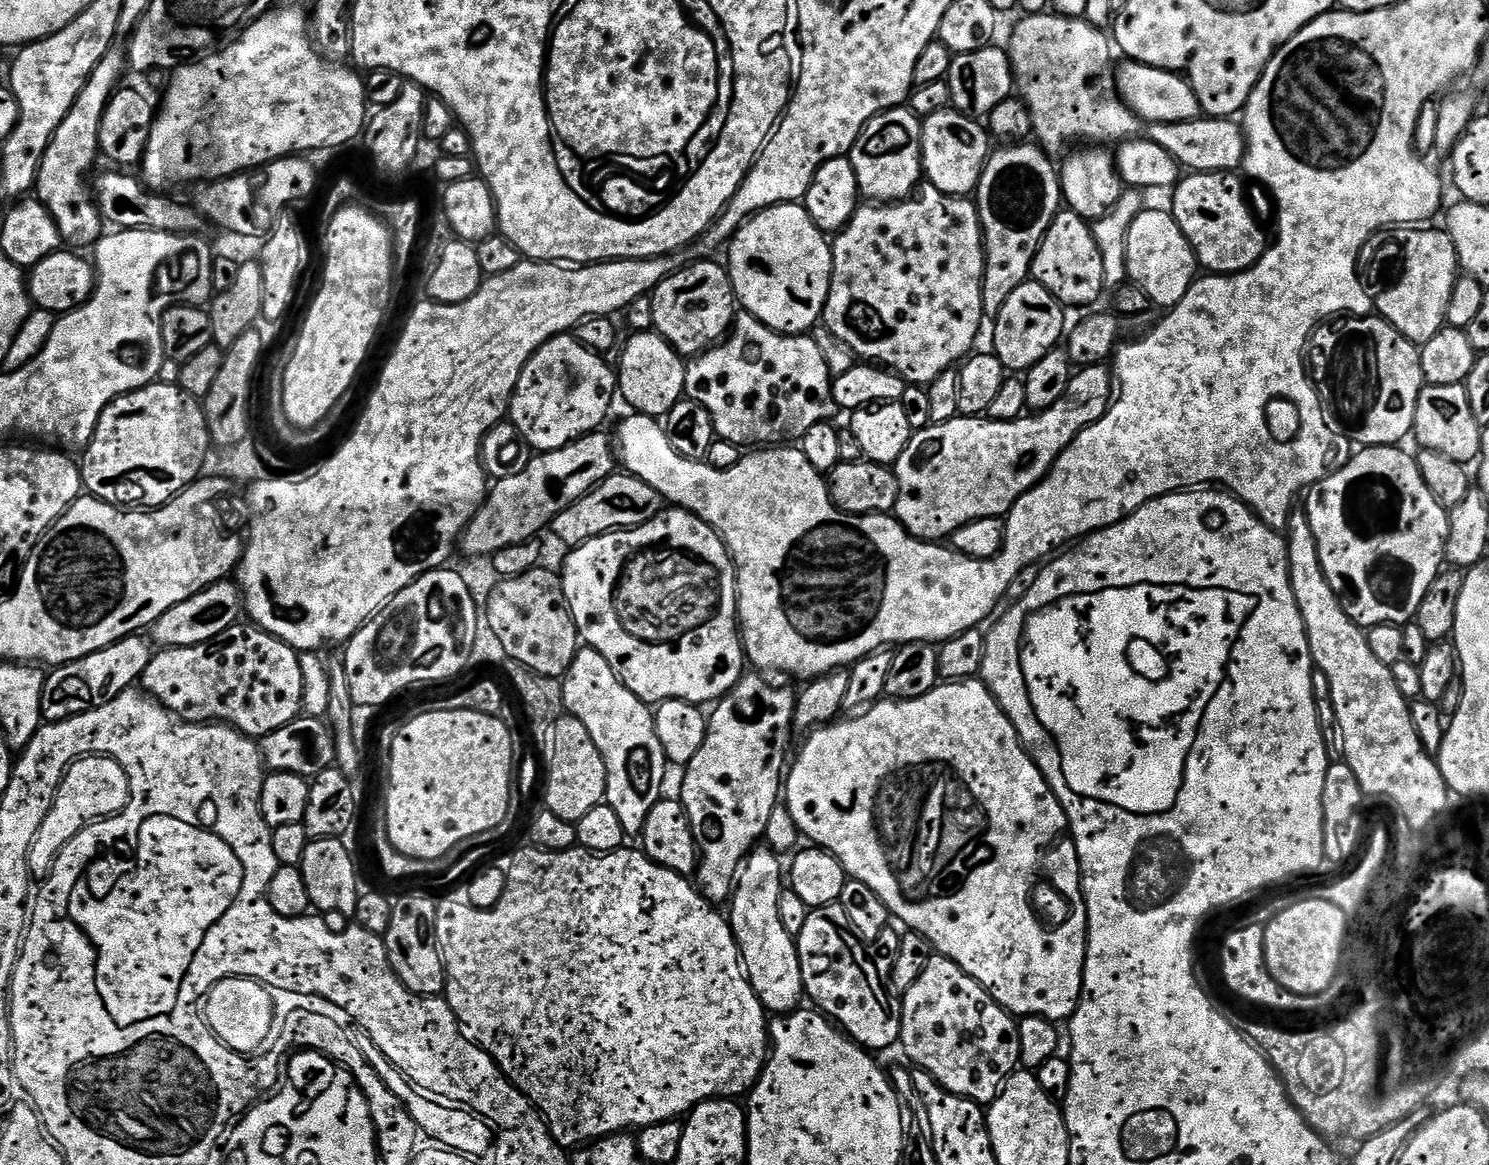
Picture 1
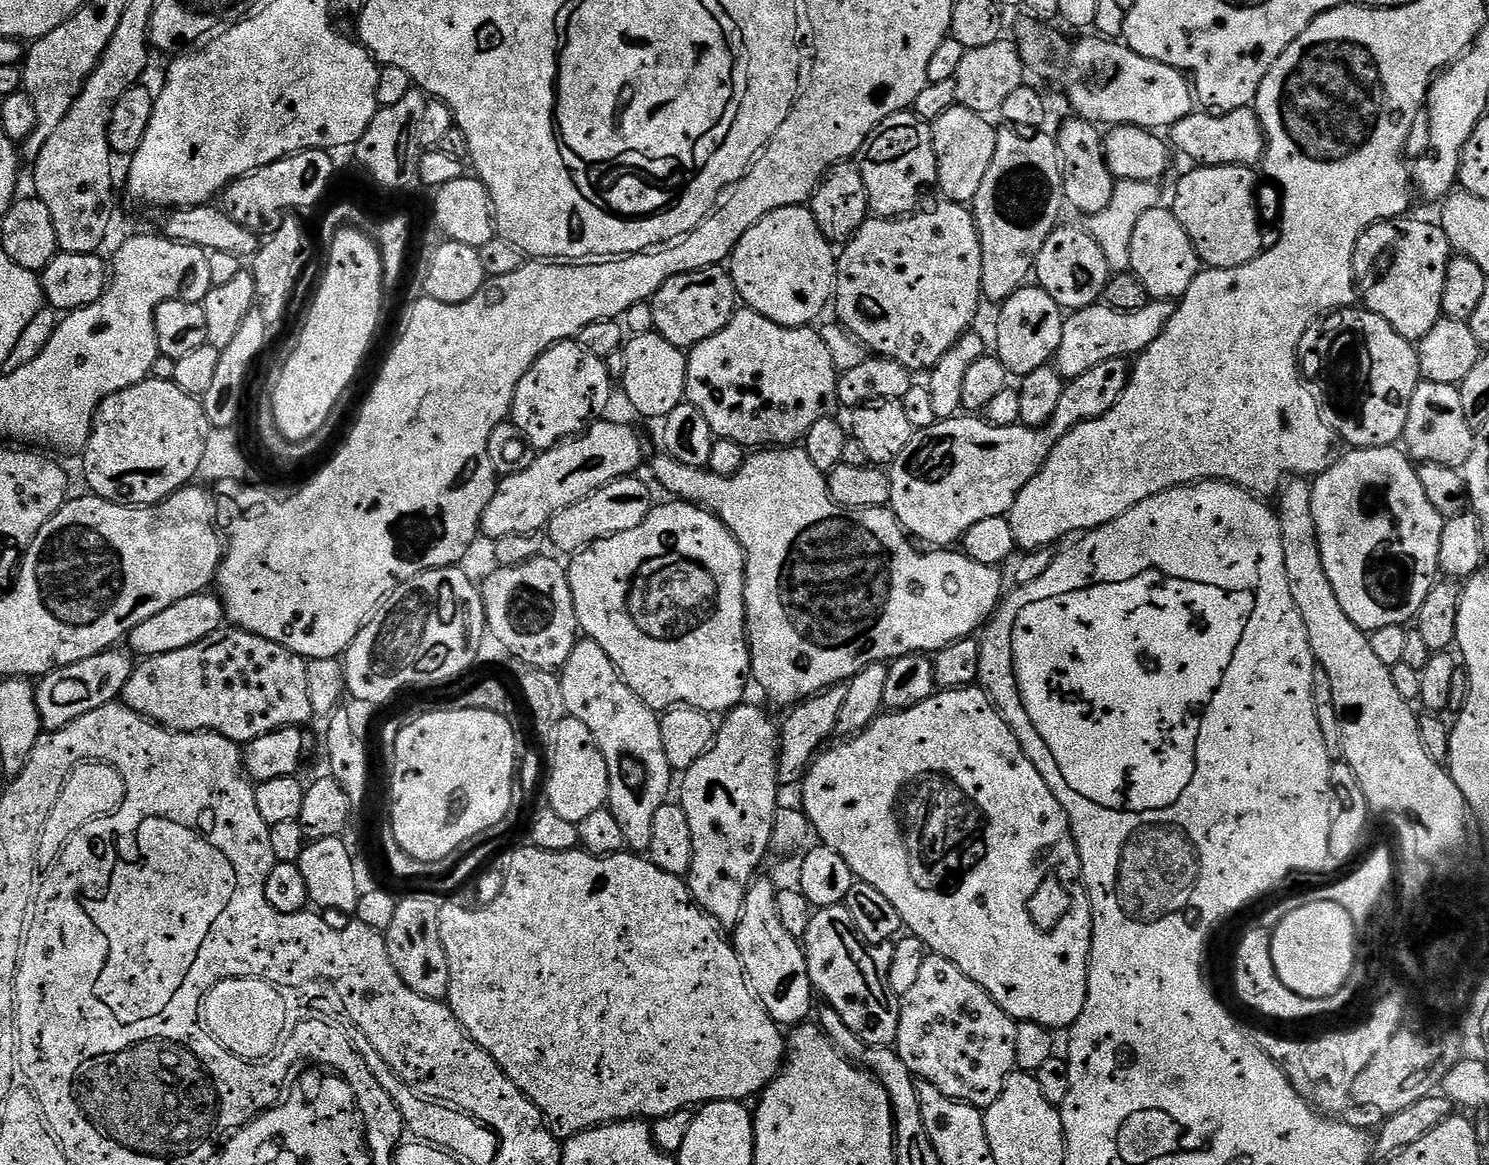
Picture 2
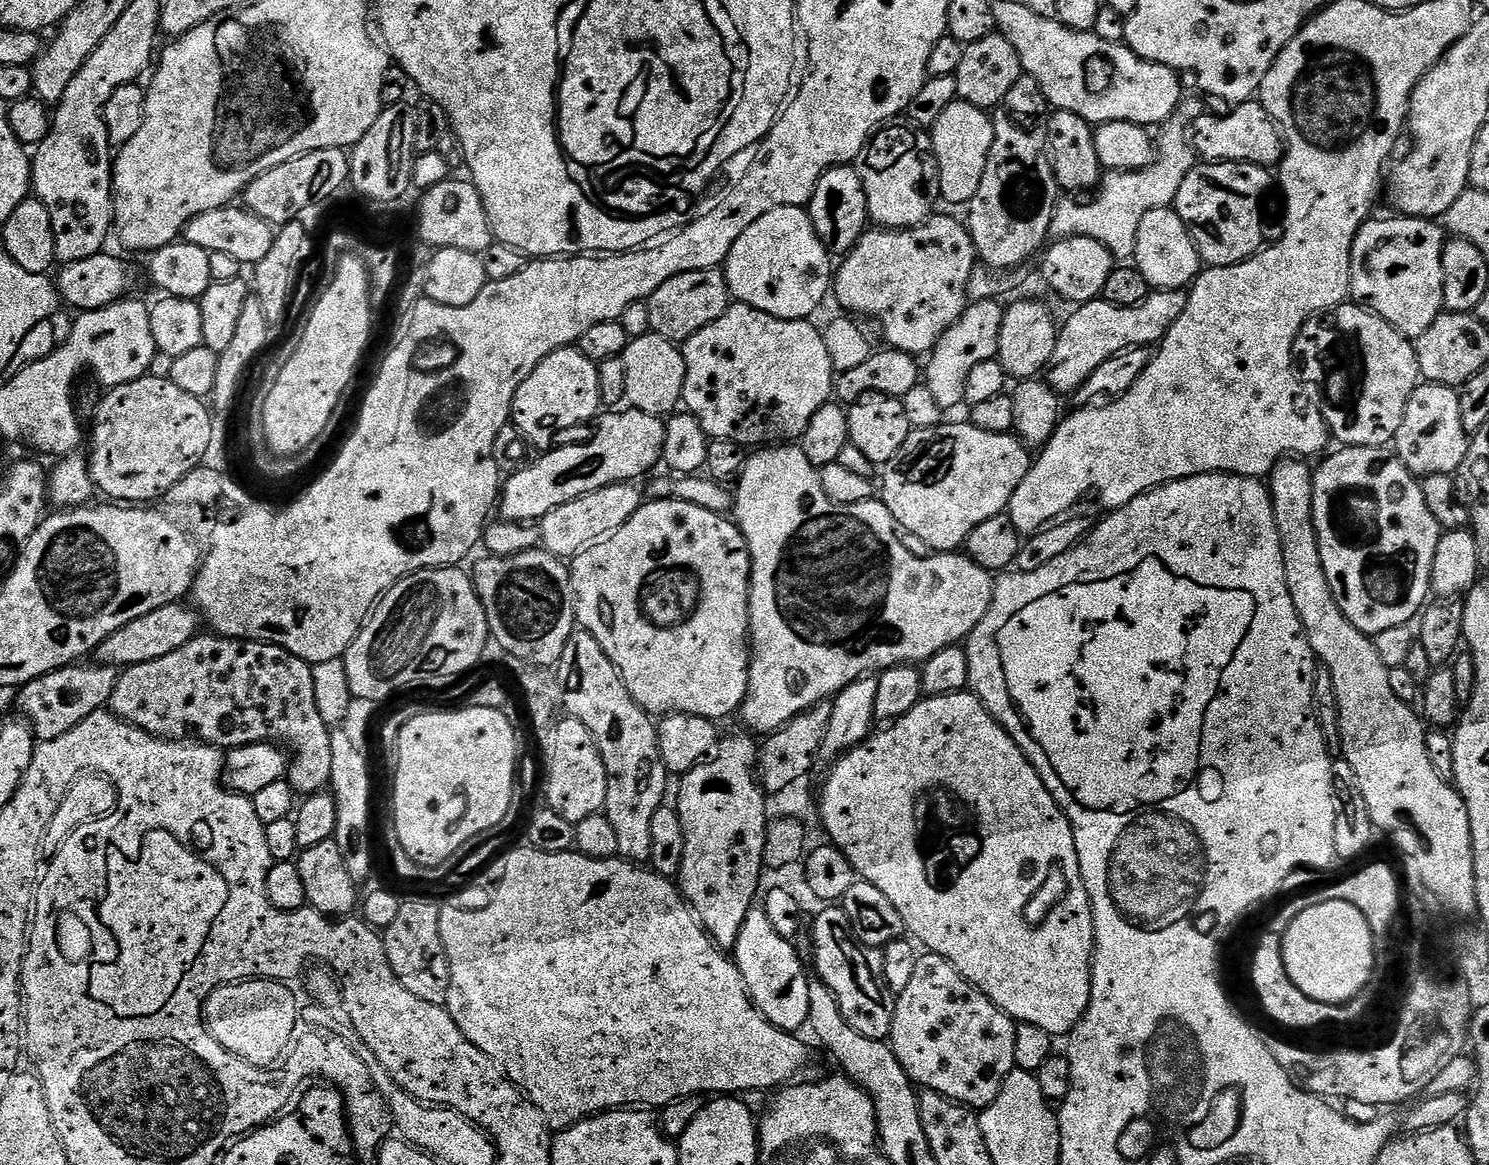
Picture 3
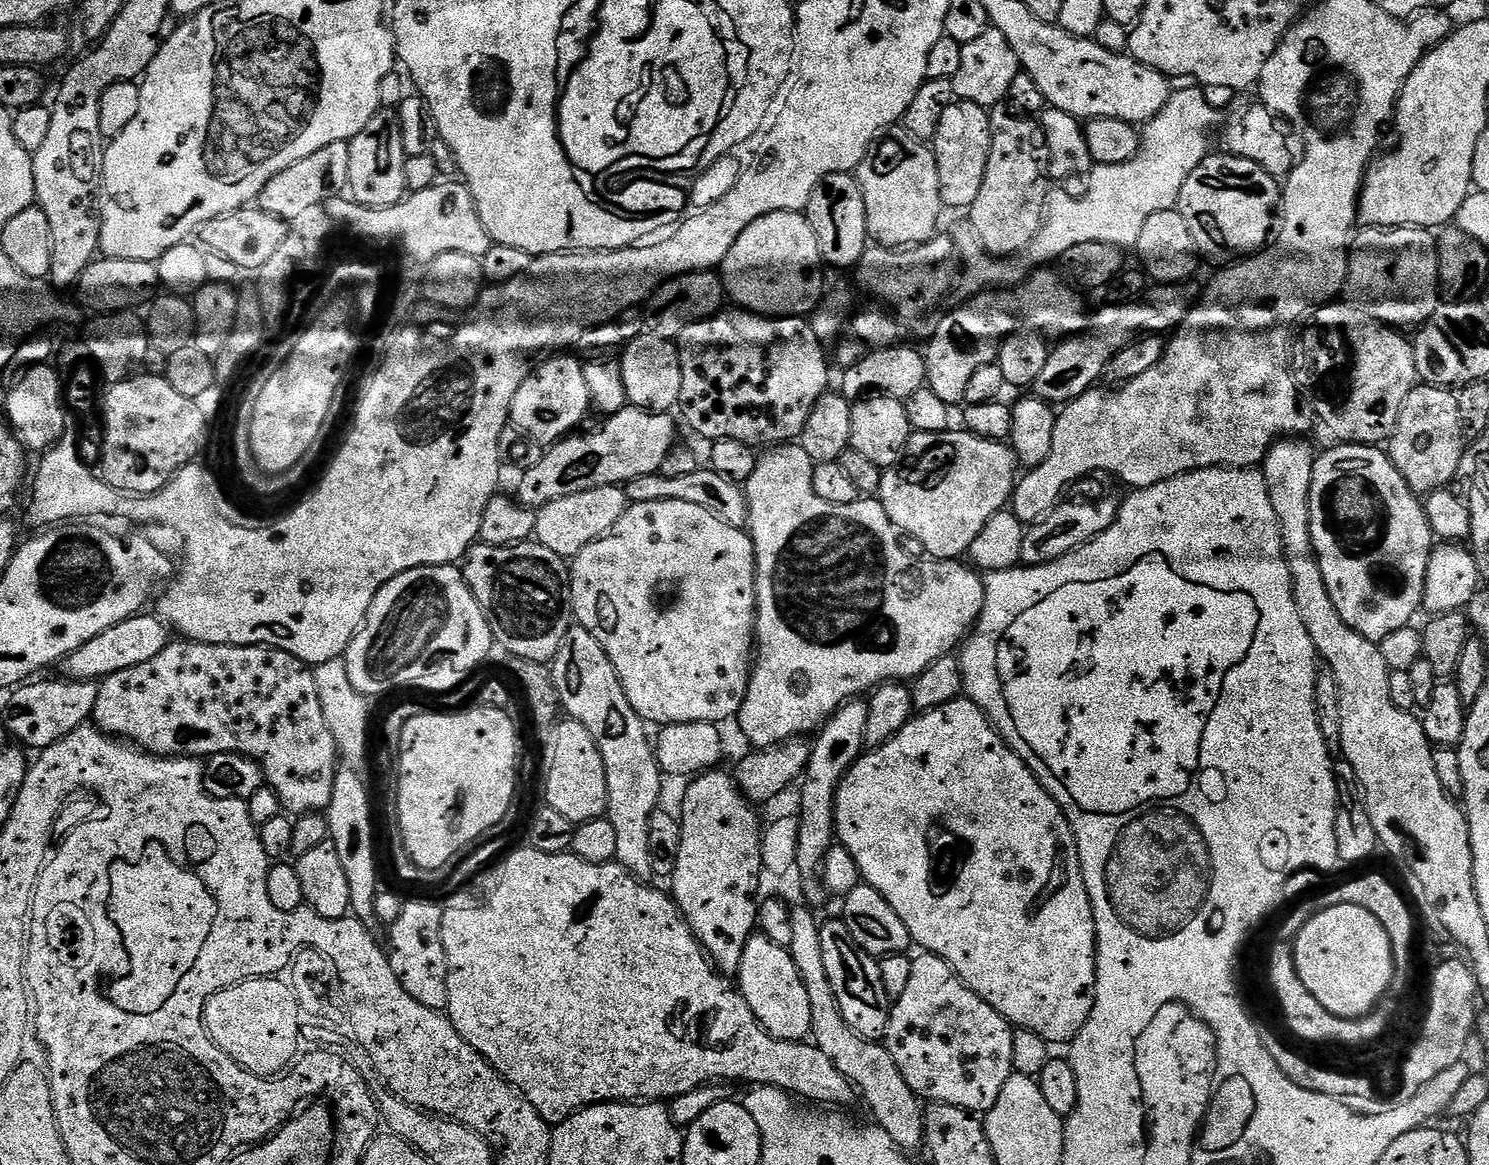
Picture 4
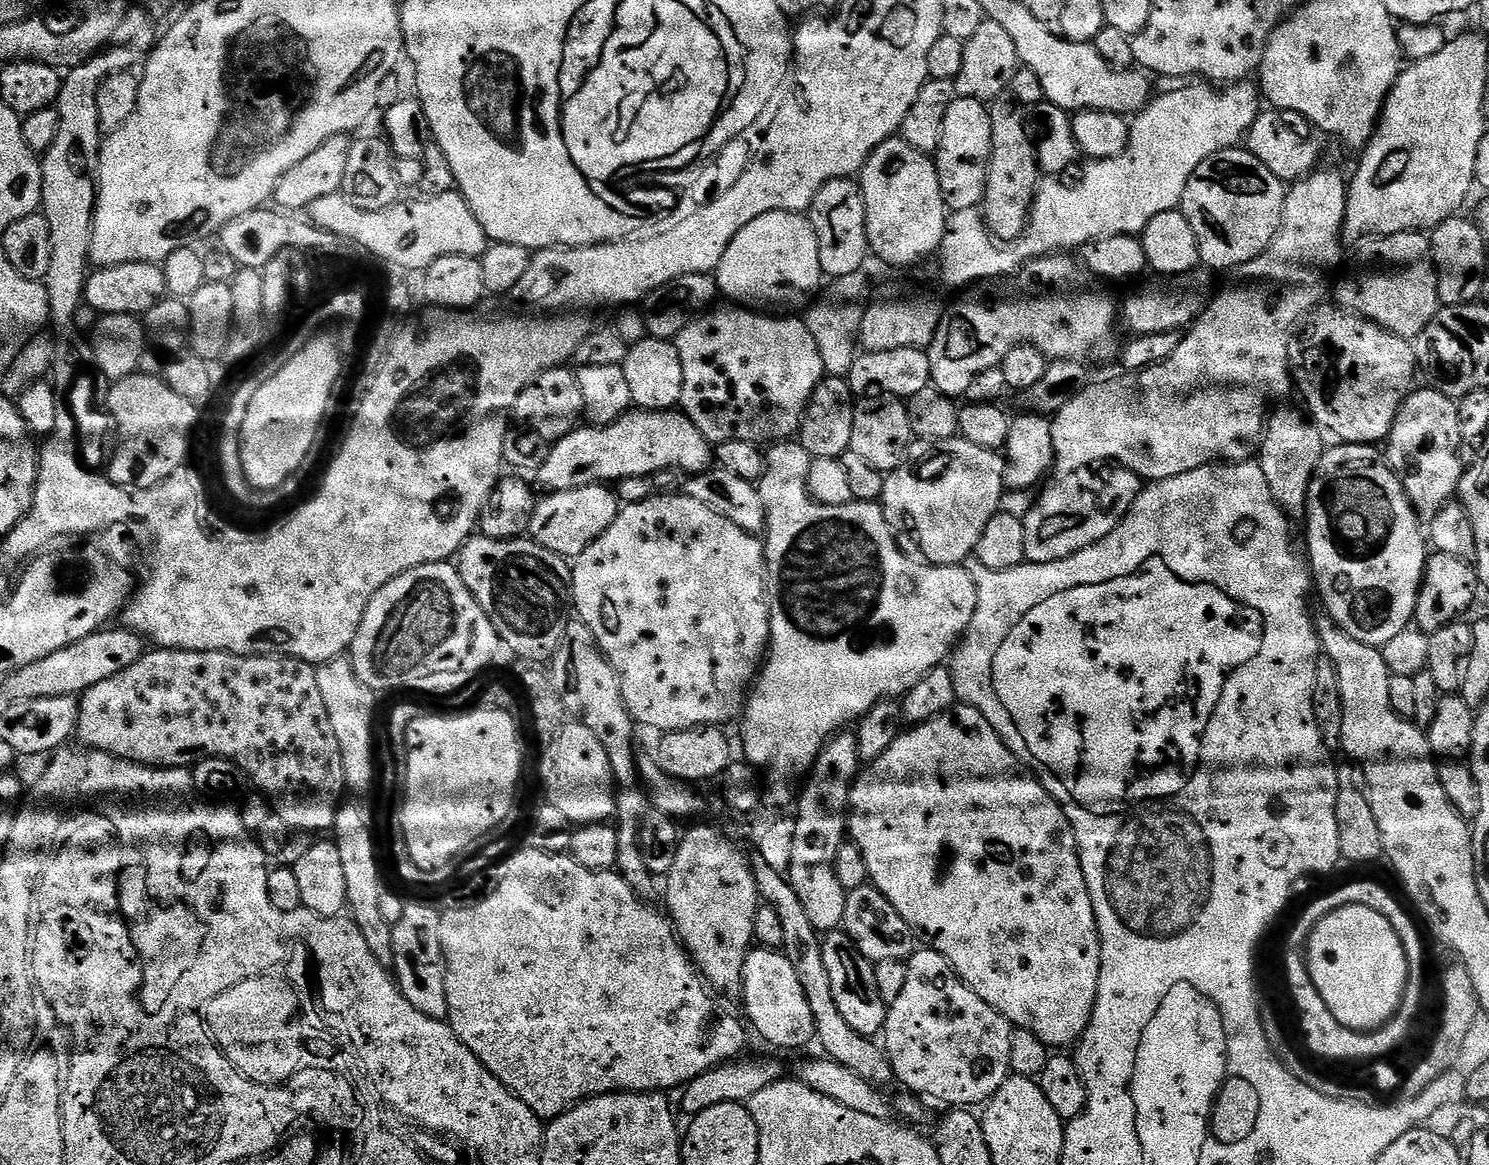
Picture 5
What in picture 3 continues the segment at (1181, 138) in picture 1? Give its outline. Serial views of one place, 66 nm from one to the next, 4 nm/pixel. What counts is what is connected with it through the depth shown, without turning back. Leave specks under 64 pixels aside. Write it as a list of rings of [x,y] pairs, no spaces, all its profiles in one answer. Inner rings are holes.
[[[1259,99],[1235,105],[1225,116],[1200,116],[1190,128],[1190,143],[1195,155],[1204,162],[1233,160],[1239,164],[1261,164],[1271,169],[1284,159],[1285,137]]]

